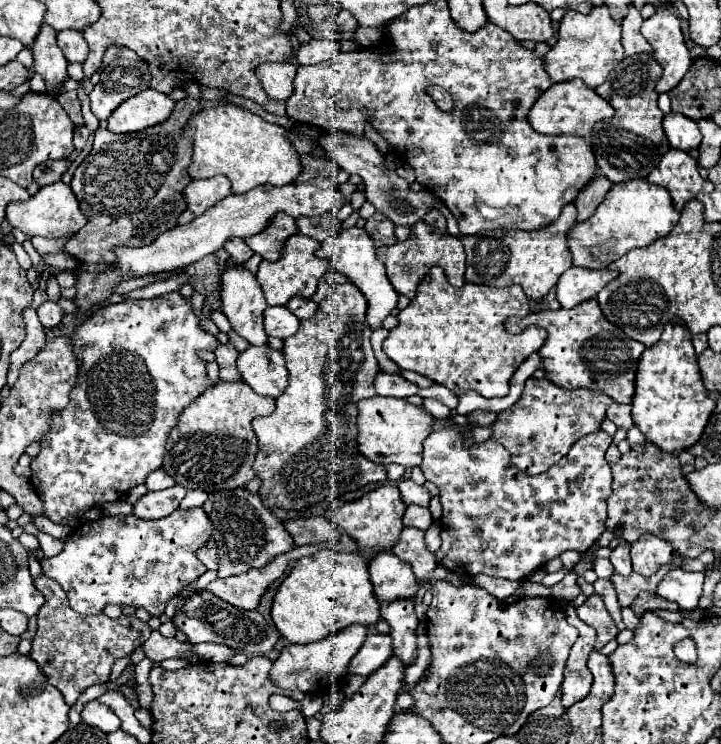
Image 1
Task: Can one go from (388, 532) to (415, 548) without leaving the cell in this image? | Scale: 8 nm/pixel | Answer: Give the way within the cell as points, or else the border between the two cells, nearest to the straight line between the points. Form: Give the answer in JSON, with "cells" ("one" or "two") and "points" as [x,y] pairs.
{"cells":"two","points":[[391,551],[392,546],[399,540],[399,535],[401,534],[402,528],[405,527]]}

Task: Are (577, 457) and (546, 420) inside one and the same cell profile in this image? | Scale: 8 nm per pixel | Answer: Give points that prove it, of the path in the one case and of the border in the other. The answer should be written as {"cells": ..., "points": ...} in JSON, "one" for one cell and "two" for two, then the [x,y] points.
{"cells":"two","points":[[540,474],[547,472],[552,466],[558,464],[570,451],[574,442],[577,442],[580,438],[585,438],[588,434],[601,430]]}

